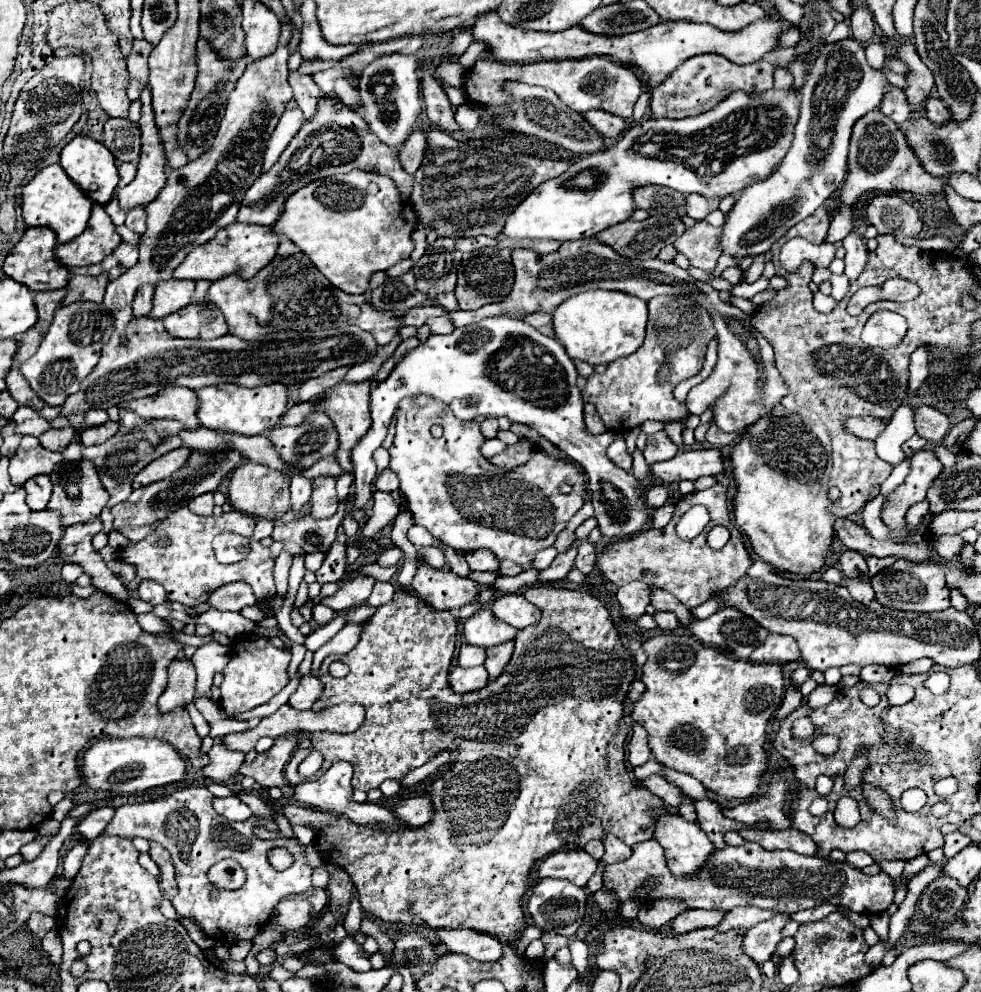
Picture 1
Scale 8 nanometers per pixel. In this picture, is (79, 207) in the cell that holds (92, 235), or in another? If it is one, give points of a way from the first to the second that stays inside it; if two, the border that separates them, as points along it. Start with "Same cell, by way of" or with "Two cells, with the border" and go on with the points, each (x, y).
Two cells, with the border (57, 244), (69, 243), (84, 232), (93, 204)

